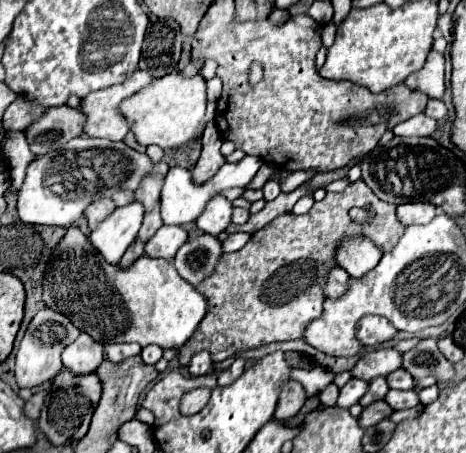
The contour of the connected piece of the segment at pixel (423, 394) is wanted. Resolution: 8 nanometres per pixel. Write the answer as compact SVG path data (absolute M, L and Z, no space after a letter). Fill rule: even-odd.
M432 385L432 387L424 387L424 389L414 387L414 391L418 393L418 399L420 399L420 403L422 403L422 405L432 403L432 401L438 397L438 393L440 393L440 389L438 389L436 385Z

